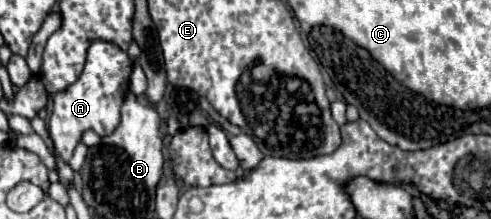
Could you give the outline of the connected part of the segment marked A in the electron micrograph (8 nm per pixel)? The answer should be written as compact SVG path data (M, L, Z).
M94 40L88 48L86 64L80 78L68 86L64 92L52 96L52 114L48 120L48 132L54 140L54 148L68 162L80 136L86 130L94 130L98 136L108 136L120 124L120 106L128 92L132 58L112 42Z

